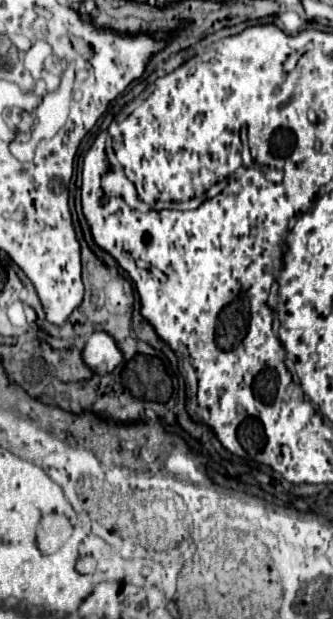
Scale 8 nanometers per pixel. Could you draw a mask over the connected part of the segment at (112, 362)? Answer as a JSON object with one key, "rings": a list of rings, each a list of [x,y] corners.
{"rings":[[[93,332],[83,350],[85,364],[95,374],[109,374],[123,362],[123,352],[117,340],[107,332]]]}

